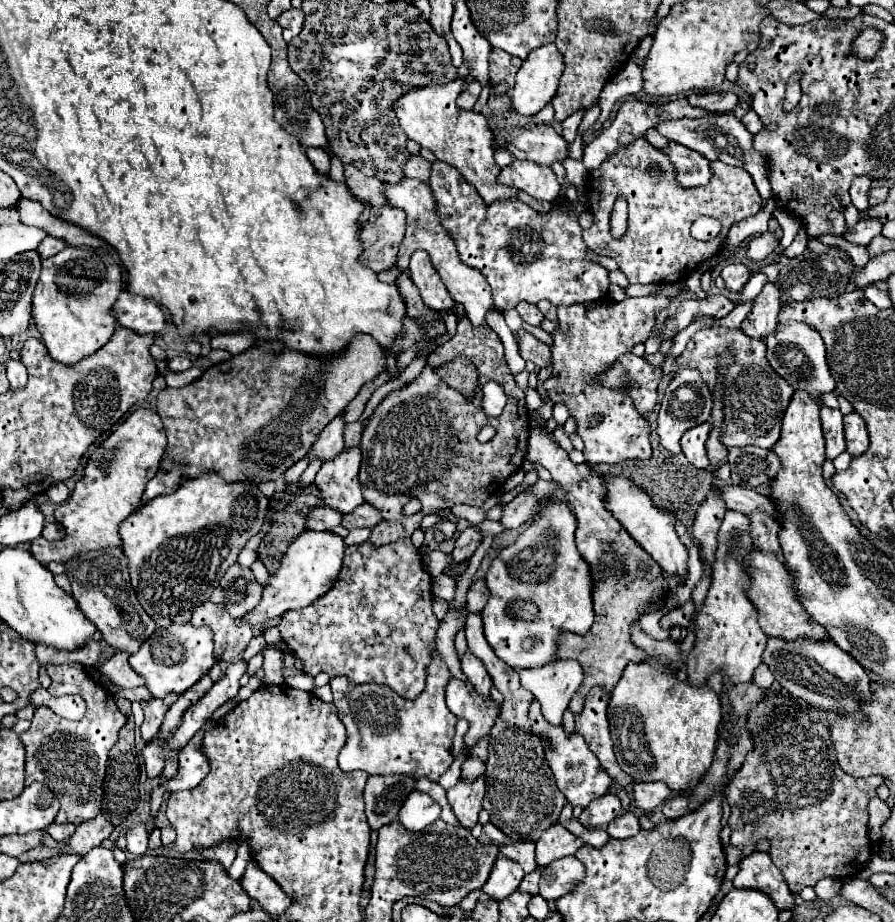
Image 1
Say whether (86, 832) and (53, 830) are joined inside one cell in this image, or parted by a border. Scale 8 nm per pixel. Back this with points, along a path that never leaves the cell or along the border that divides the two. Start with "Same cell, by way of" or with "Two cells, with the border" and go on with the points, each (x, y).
Two cells, with the border (46, 834), (49, 834), (55, 841), (67, 842), (69, 837), (76, 831), (76, 826)

